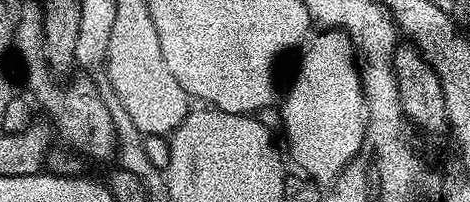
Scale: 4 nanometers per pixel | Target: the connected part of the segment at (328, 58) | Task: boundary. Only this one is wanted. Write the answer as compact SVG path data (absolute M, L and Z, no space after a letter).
M322 28L319 31L318 35L315 33L305 43L301 51L302 59L298 62L294 83L291 84L290 91L286 94L286 103L282 106L282 130L286 133L286 146L290 149L291 160L312 181L333 184L362 150L366 139L368 108L366 93L362 87L360 59L350 35L337 28Z

